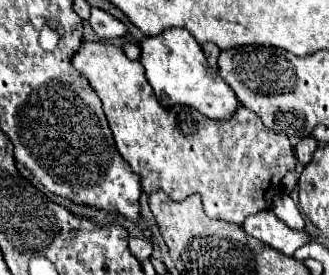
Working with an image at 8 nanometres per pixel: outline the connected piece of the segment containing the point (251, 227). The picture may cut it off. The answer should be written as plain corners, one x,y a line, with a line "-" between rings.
265,209
265,213
255,213
253,217
247,217
243,223
243,229
247,235
259,239
261,243
265,243
285,255
293,255
301,245
309,243
305,233
289,229
273,213
273,209

